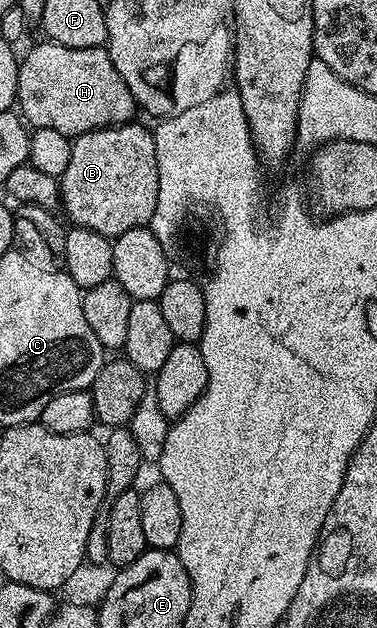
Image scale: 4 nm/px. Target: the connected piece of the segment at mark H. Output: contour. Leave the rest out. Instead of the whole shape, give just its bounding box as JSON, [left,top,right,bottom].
[16,42,137,137]

